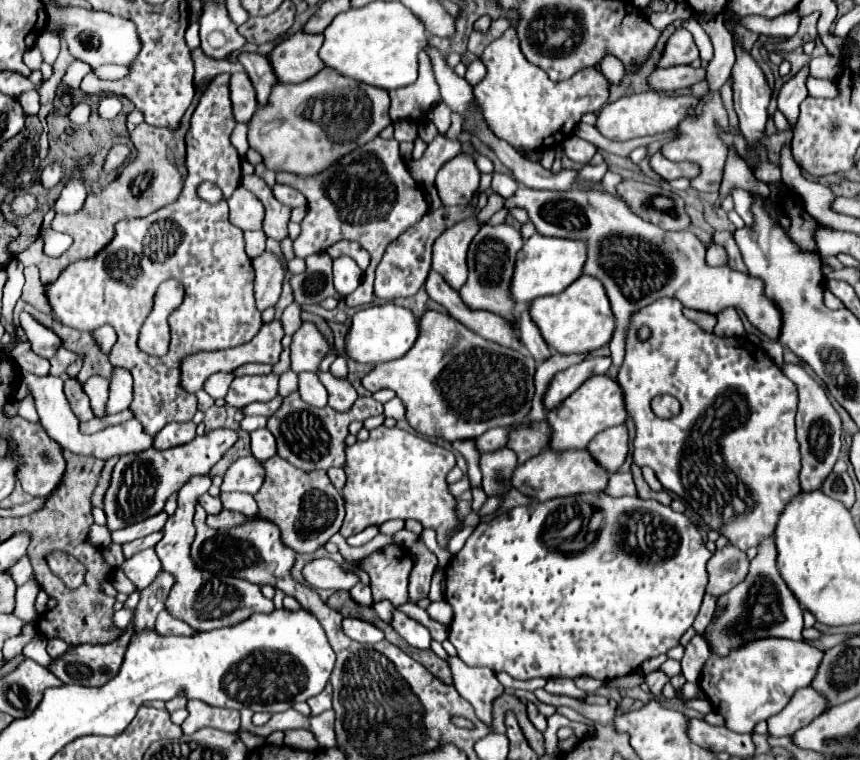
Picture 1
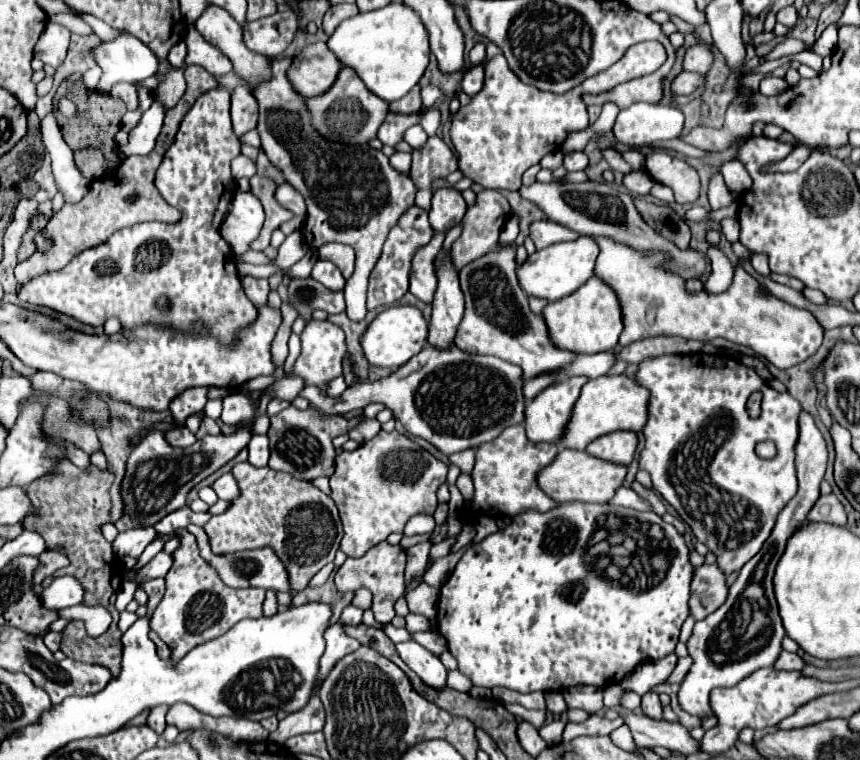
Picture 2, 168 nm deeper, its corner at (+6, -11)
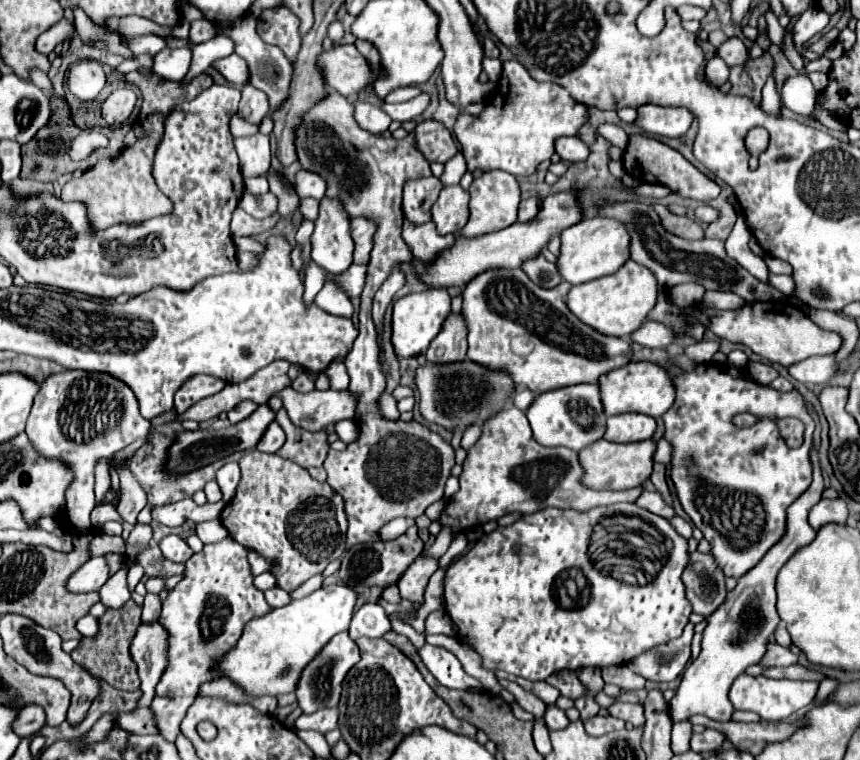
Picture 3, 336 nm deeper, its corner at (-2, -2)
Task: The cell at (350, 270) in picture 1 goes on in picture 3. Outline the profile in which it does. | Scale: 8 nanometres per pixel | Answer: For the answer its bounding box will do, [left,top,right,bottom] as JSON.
[312,199,354,275]

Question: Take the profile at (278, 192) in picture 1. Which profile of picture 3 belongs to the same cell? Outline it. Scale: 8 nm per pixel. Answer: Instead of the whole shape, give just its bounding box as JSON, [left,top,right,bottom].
[294,169,326,199]

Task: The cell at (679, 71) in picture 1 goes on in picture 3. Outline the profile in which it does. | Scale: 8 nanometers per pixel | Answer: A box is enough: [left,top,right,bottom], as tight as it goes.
[706,57,728,87]

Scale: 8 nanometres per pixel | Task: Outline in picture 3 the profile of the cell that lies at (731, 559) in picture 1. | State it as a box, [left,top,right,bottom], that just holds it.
[682,551,728,617]

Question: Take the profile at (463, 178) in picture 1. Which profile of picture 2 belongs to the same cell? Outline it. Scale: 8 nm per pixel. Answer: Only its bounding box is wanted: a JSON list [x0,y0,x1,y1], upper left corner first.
[430,190,466,232]

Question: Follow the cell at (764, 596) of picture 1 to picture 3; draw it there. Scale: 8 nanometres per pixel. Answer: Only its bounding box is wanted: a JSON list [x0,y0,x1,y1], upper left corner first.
[668,449,824,721]

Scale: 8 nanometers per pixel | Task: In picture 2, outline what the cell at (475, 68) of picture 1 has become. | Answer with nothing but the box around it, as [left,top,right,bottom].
[462,66,484,98]

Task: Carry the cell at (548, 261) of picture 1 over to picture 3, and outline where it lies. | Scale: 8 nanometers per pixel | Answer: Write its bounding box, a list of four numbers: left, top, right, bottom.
[556,217,628,285]

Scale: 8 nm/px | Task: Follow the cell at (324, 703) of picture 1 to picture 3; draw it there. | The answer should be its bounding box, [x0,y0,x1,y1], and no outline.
[294,707,338,733]

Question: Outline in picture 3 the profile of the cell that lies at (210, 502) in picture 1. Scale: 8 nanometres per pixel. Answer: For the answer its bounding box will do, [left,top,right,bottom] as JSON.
[152,499,226,527]

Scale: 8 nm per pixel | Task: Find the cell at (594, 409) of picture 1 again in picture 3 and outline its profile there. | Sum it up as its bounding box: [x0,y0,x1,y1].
[600,361,674,419]

